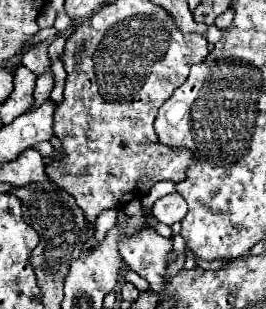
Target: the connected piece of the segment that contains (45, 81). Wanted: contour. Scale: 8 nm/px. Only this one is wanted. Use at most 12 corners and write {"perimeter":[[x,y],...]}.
{"perimeter":[[52,69],[36,77],[32,107],[40,107],[54,89]]}

